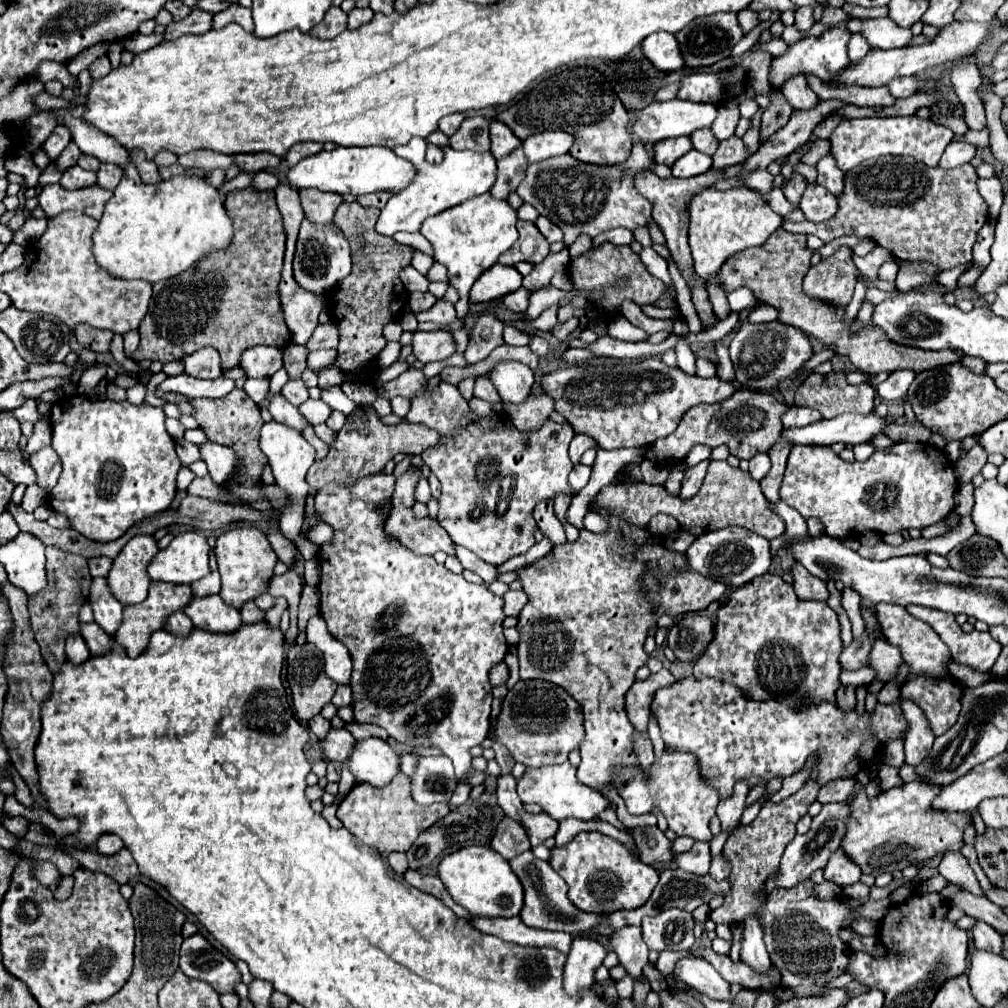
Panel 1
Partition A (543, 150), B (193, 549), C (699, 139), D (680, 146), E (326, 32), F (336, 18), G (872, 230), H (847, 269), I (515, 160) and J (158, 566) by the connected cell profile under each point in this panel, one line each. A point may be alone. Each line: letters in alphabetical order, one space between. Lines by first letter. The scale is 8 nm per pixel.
A
B J
C
D
E F
G
H
I

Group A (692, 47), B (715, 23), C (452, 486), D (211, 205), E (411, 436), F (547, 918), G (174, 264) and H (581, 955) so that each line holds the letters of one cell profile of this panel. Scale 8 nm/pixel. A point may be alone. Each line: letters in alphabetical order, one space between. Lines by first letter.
A B
C
D G
E
F
H

